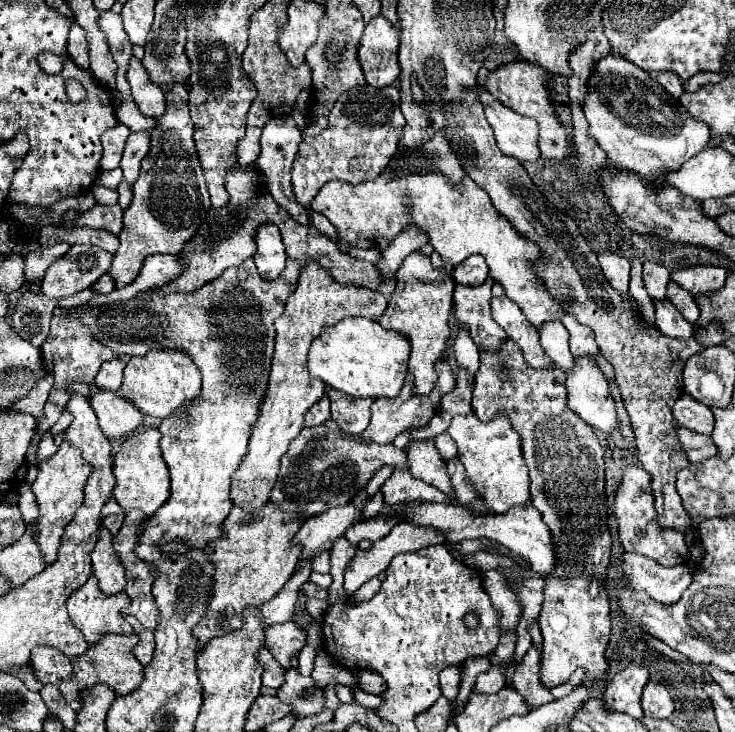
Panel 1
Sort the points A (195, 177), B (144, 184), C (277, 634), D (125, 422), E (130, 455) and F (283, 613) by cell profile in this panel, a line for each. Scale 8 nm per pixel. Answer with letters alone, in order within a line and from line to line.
A B
C
D
E
F

